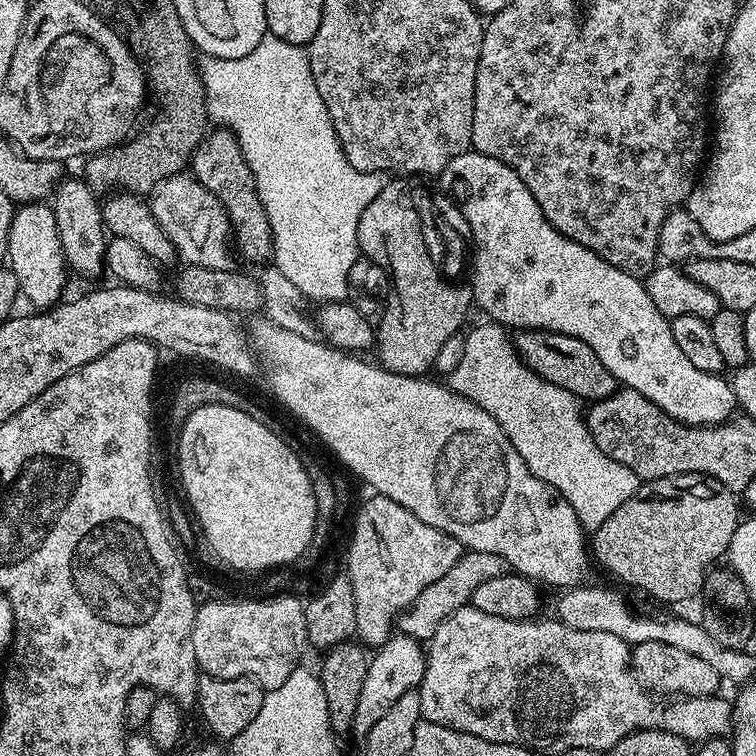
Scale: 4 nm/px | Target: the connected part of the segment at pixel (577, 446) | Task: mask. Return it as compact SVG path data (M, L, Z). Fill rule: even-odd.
M483 323L467 329L464 357L447 377L447 387L484 407L500 423L529 470L574 506L585 530L595 530L634 495L642 483L640 477L598 450L582 415L581 401L570 390L562 390L528 367L516 351L513 337L501 325Z

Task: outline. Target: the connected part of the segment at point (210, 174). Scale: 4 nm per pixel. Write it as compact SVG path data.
M212 130L205 135L204 141L196 148L190 165L191 175L196 177L210 194L214 194L228 211L228 221L232 223L234 248L248 260L260 264L272 255L272 231L266 218L266 210L262 210L262 202L258 198L256 179L242 154L236 135L227 130Z

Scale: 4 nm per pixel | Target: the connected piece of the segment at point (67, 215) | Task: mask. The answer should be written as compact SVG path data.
M64 178L54 189L54 199L51 201L51 205L58 226L58 238L62 242L65 265L75 275L76 272L80 276L105 275L106 229L102 204L97 193L93 192L83 179L68 180L68 178Z

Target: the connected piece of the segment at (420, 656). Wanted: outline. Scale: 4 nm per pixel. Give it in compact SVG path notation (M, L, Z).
M403 634L389 636L385 644L379 645L371 653L366 682L362 682L362 698L358 698L358 710L354 714L352 723L351 735L353 737L368 736L371 728L385 716L390 706L394 706L394 702L398 702L398 698L402 698L402 694L419 689L424 677L425 659L426 652L421 641Z

